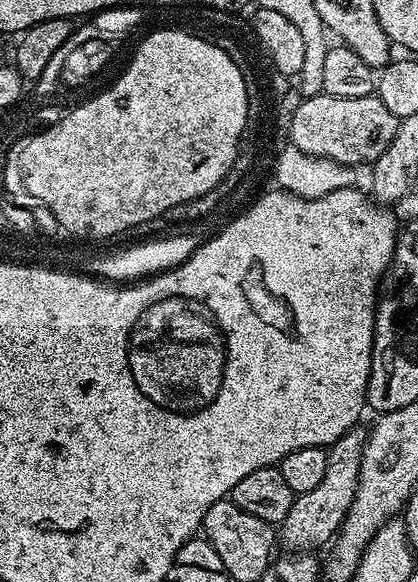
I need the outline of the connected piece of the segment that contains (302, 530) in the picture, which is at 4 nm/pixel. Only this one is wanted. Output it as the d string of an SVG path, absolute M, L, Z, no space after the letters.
M360 426L351 428L346 434L342 434L342 438L331 444L322 483L315 490L310 490L310 494L302 494L293 499L290 514L286 514L286 518L278 526L278 540L281 545L288 547L285 549L295 550L297 553L311 553L316 550L312 548L320 548L324 543L327 545L339 533L360 481L366 441L366 432L362 429Z

